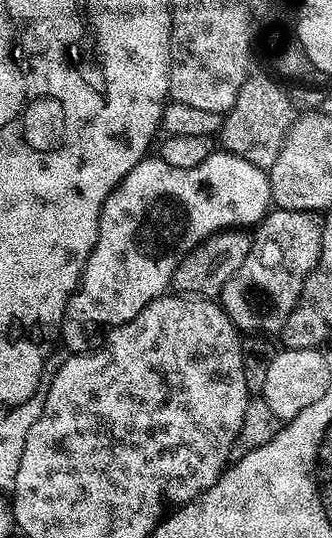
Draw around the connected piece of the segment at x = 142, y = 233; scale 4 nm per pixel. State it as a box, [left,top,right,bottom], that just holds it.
[60,152,272,354]

